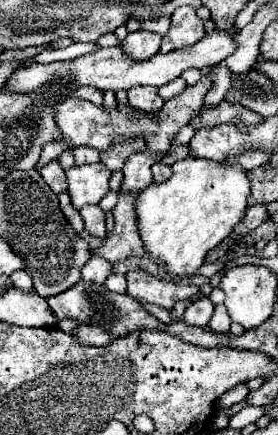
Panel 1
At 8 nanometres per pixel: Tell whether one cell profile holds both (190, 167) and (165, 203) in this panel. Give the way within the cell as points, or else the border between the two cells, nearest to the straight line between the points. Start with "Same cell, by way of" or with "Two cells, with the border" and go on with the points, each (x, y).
Same cell, by way of (188, 191)

